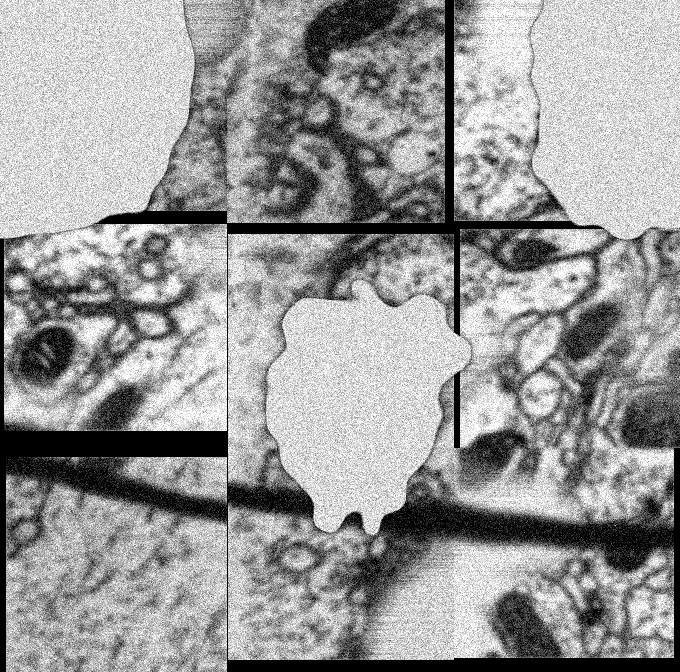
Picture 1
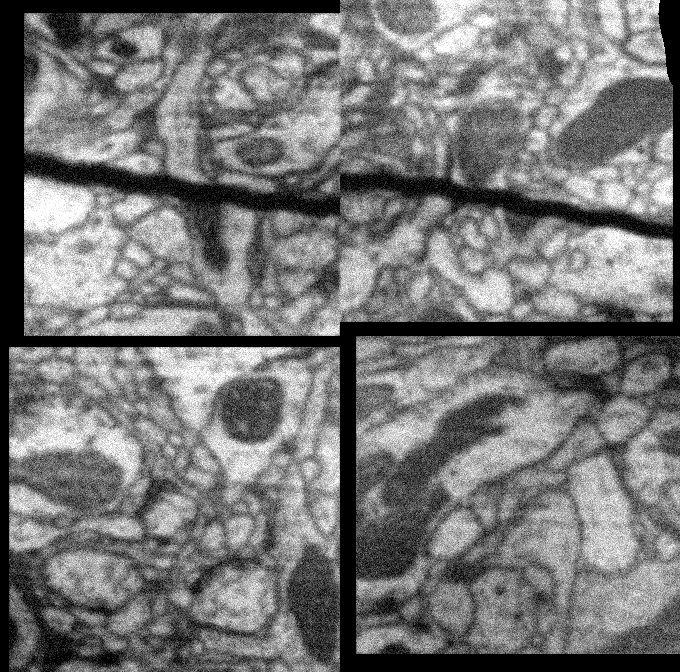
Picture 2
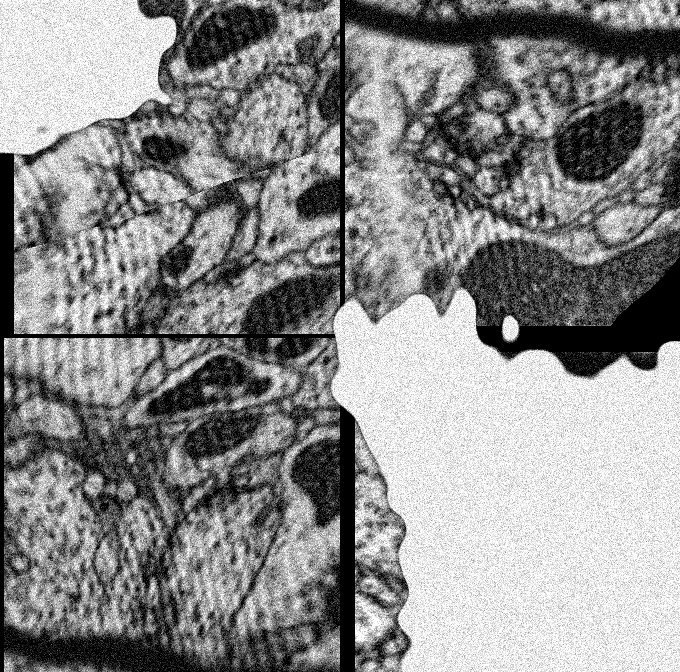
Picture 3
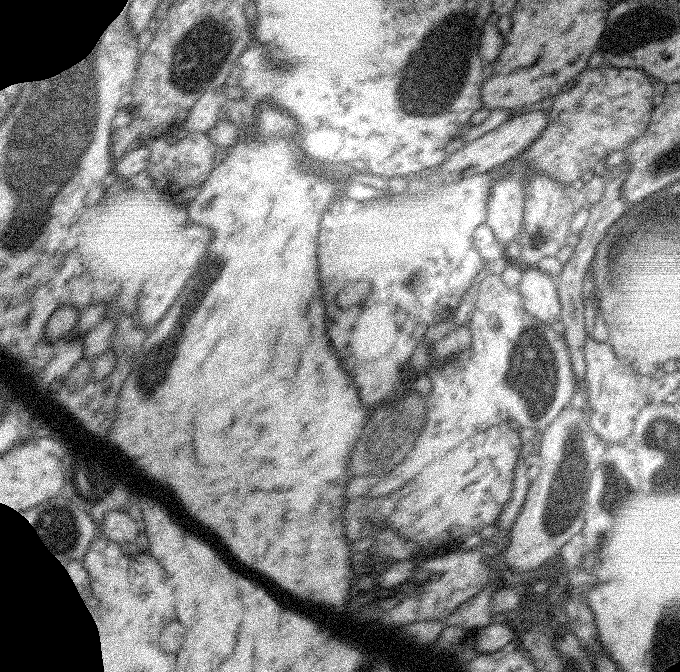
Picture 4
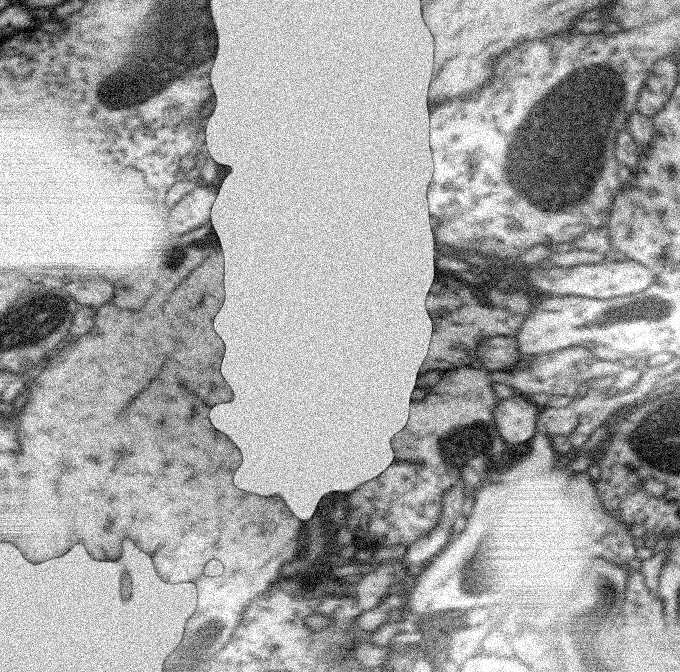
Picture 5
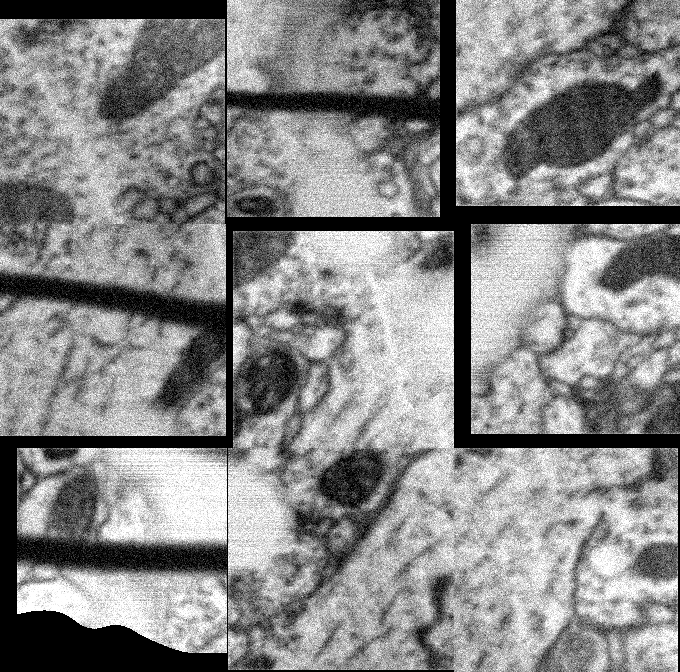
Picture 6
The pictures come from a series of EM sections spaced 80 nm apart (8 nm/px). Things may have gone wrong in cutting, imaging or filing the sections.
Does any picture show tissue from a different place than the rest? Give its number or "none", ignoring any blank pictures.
2

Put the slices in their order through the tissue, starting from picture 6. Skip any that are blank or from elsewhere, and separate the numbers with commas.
6, 5, 4, 3, 1

